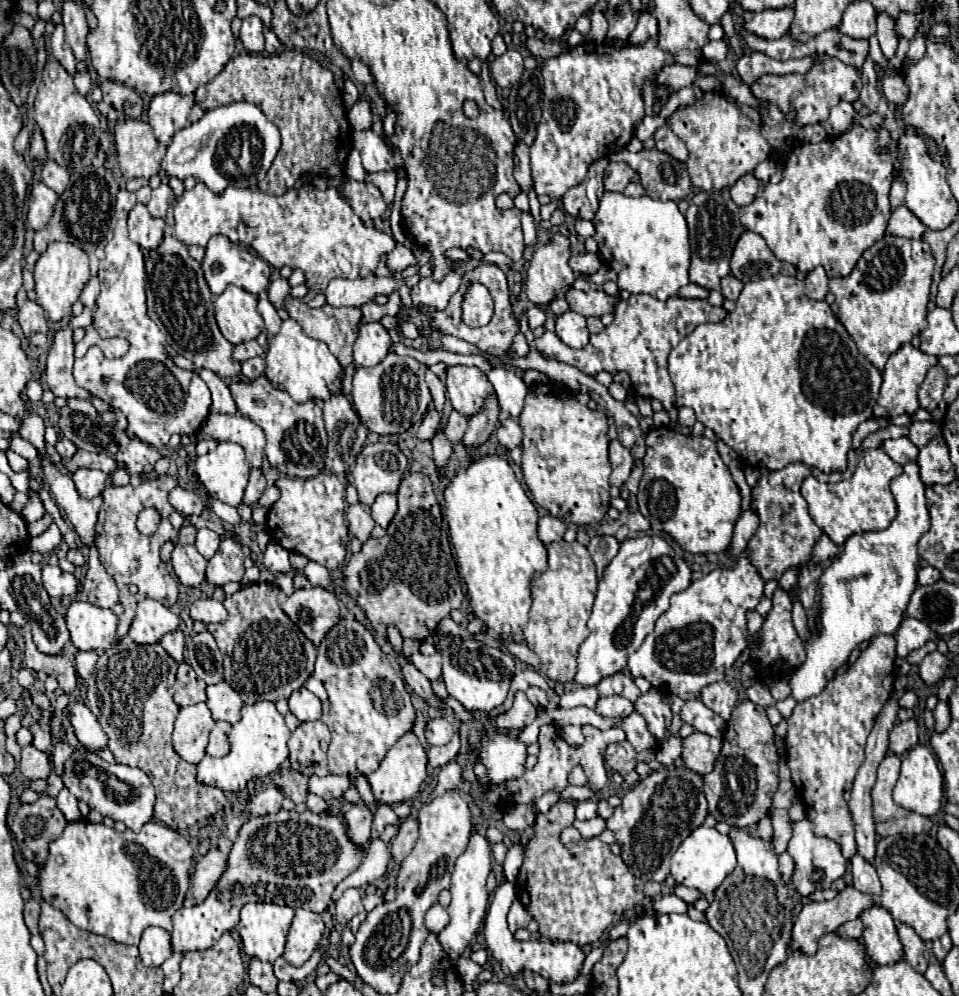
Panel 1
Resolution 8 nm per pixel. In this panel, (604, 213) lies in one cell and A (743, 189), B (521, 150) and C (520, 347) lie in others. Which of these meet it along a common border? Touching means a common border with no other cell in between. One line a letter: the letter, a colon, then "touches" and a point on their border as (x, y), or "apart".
A: apart
B: apart
C: apart

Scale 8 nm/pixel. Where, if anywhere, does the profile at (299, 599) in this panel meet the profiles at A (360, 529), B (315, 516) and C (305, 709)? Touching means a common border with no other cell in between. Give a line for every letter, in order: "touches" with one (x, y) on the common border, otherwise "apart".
A: apart
B: apart
C: apart

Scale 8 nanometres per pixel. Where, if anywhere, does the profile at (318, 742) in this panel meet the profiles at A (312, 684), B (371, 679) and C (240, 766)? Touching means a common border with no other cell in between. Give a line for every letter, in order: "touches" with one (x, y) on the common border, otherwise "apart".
A: apart
B: touches (328, 745)
C: touches (288, 748)

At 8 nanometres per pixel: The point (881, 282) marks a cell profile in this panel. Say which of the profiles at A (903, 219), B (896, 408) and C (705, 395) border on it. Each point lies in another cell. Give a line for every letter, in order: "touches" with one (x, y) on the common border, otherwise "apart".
A: touches (903, 236)
B: touches (894, 353)
C: touches (856, 345)

